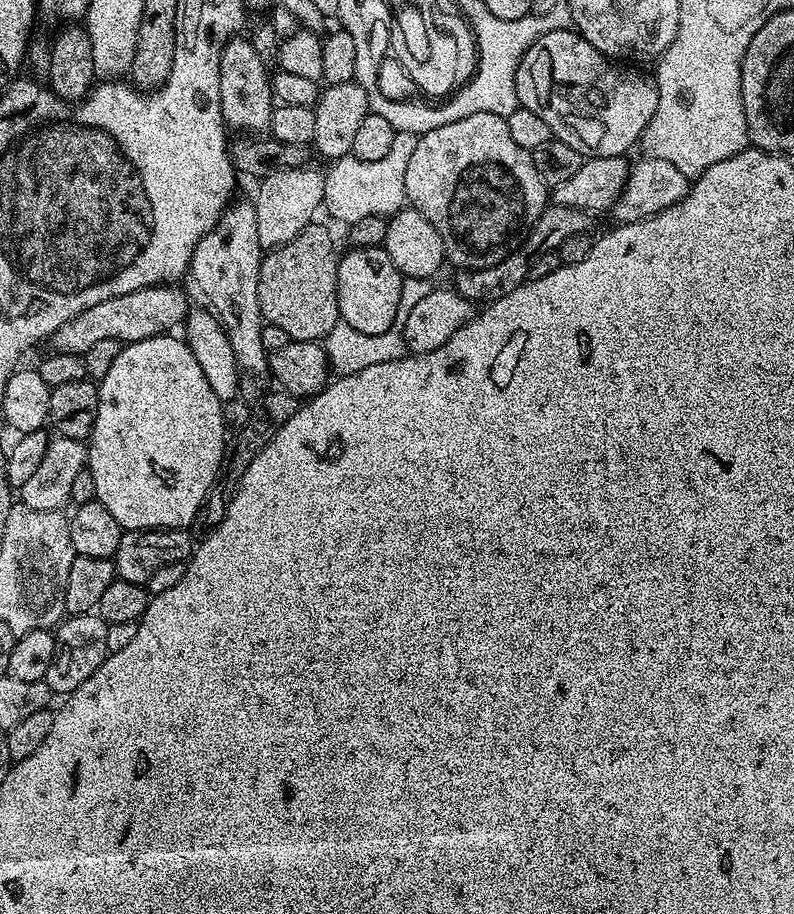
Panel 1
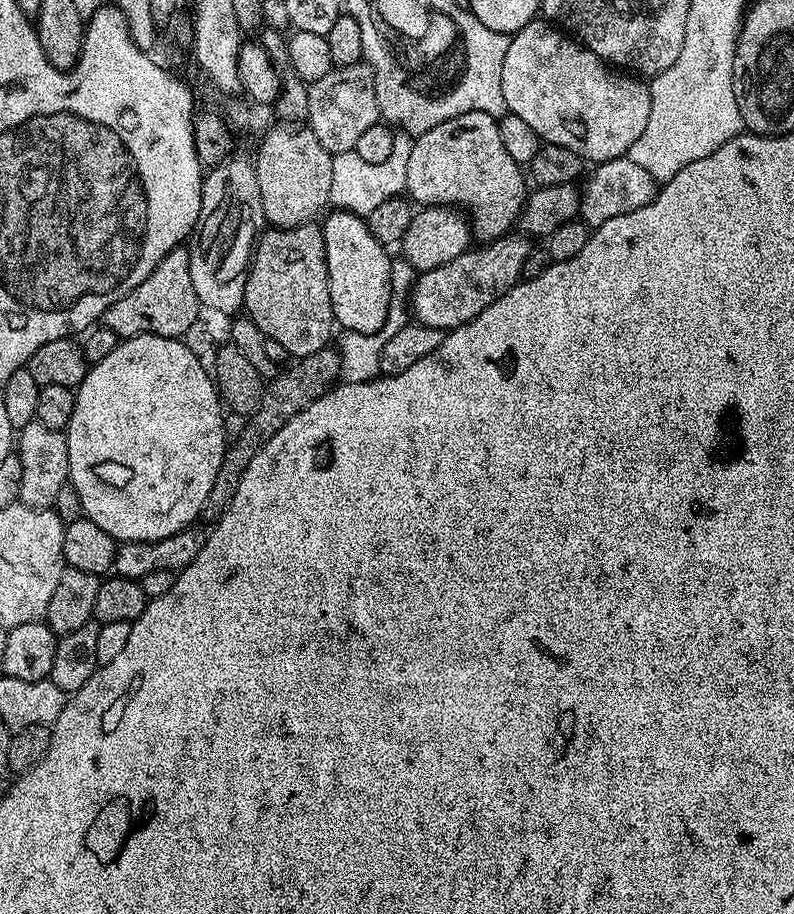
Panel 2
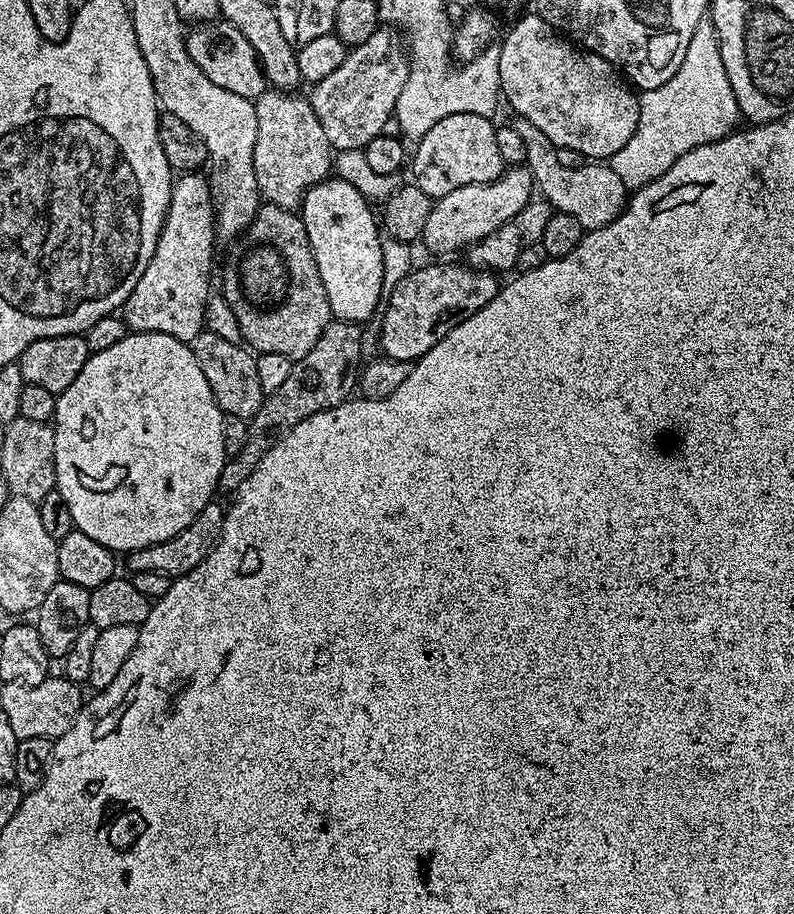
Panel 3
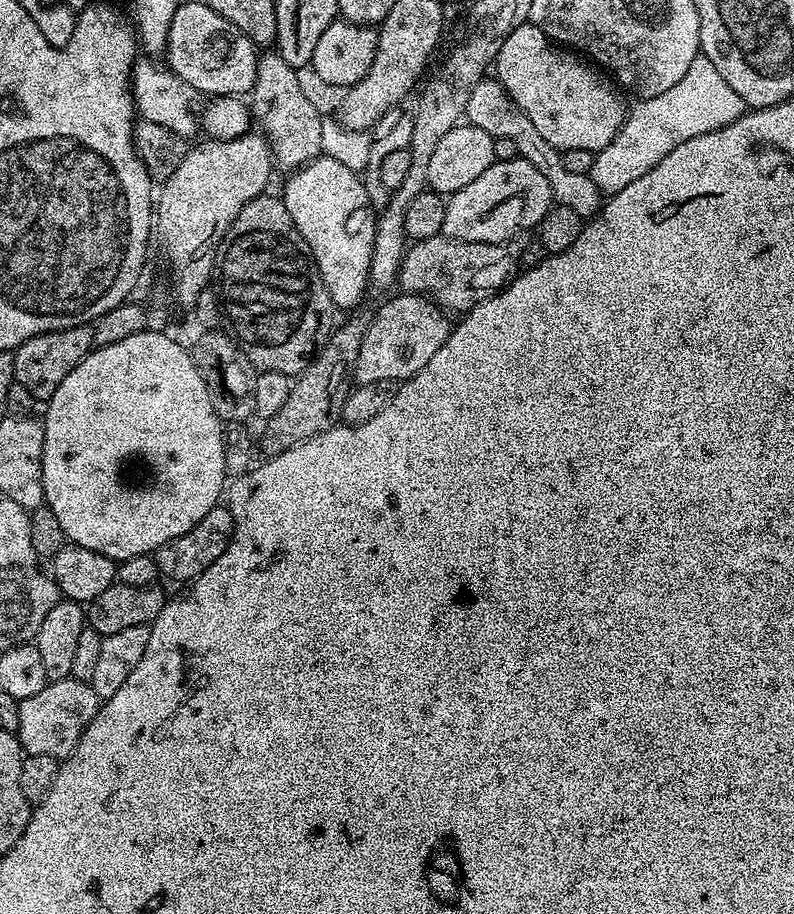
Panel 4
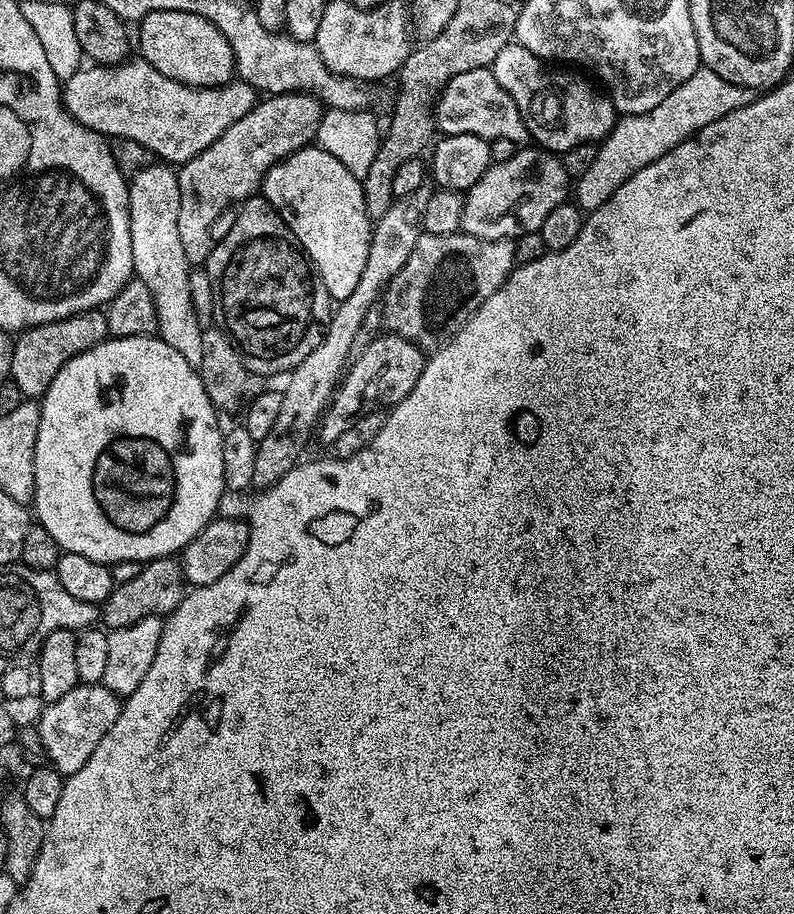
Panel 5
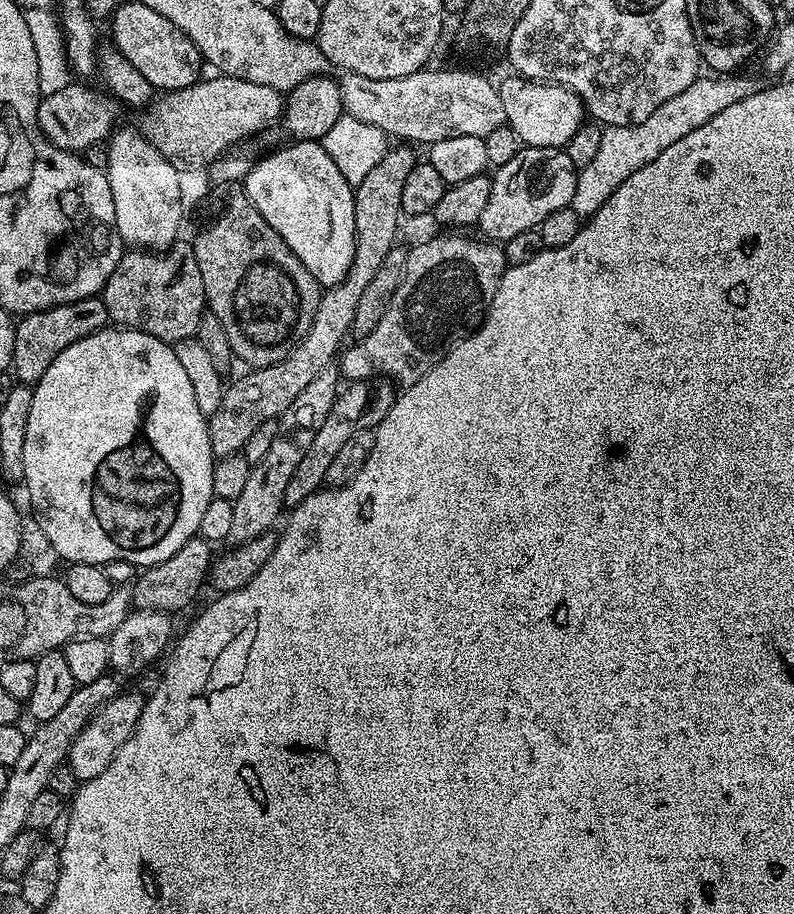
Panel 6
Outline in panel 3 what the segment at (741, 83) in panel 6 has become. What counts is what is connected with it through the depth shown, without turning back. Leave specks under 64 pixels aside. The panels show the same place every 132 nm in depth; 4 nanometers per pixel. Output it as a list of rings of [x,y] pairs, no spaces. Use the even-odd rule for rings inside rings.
[[[711,23],[700,24],[694,30],[690,46],[686,46],[686,58],[682,58],[682,66],[678,66],[674,78],[662,82],[657,88],[643,89],[638,99],[638,126],[634,134],[630,134],[630,142],[610,157],[614,174],[618,174],[629,190],[646,186],[666,174],[682,154],[729,136],[737,127],[736,120],[741,119],[740,107],[734,98],[734,90],[730,90],[730,78],[726,78],[719,40]]]

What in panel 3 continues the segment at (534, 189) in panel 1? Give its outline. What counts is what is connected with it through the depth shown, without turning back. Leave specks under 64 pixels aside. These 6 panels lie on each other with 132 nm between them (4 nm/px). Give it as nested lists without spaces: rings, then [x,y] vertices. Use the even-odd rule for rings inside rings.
[[[450,114],[450,118],[434,122],[424,137],[415,141],[416,153],[410,156],[411,179],[433,198],[450,194],[458,186],[499,180],[506,166],[498,154],[497,125],[492,123],[489,117],[478,114]]]

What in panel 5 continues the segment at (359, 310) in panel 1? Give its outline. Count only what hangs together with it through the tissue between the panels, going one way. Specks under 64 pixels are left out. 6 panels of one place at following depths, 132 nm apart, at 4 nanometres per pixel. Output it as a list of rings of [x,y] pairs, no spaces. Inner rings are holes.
[[[309,146],[291,152],[264,175],[262,195],[294,234],[329,297],[336,302],[350,298],[362,279],[374,225],[366,214],[362,180],[338,162],[334,154]]]

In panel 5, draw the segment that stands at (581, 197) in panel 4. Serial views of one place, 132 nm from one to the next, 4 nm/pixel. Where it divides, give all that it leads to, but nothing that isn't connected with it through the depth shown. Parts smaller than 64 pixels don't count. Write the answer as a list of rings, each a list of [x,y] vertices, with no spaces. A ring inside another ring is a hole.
[[[479,68],[478,70],[466,70],[466,74],[458,74],[450,78],[450,82],[440,89],[434,100],[434,119],[437,129],[444,136],[454,134],[474,134],[478,138],[489,142],[498,138],[510,138],[517,146],[524,146],[529,143],[530,137],[528,127],[510,94],[498,86],[498,78],[494,78],[491,68]]]

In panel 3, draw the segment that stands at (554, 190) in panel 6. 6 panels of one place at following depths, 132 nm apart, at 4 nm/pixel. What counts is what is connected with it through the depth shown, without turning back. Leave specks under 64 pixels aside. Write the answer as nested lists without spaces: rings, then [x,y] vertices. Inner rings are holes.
[[[524,166],[509,167],[500,176],[499,180],[491,180],[485,184],[467,184],[466,186],[458,186],[454,190],[450,190],[450,194],[439,197],[433,203],[430,210],[430,218],[426,218],[426,230],[422,237],[422,244],[425,244],[432,252],[437,252],[437,257],[444,258],[447,252],[456,252],[467,250],[472,245],[477,244],[482,238],[486,238],[490,234],[494,234],[494,230],[498,230],[506,222],[510,222],[518,214],[518,210],[522,210],[522,206],[526,206],[529,200],[534,196],[534,181],[532,173]]]

